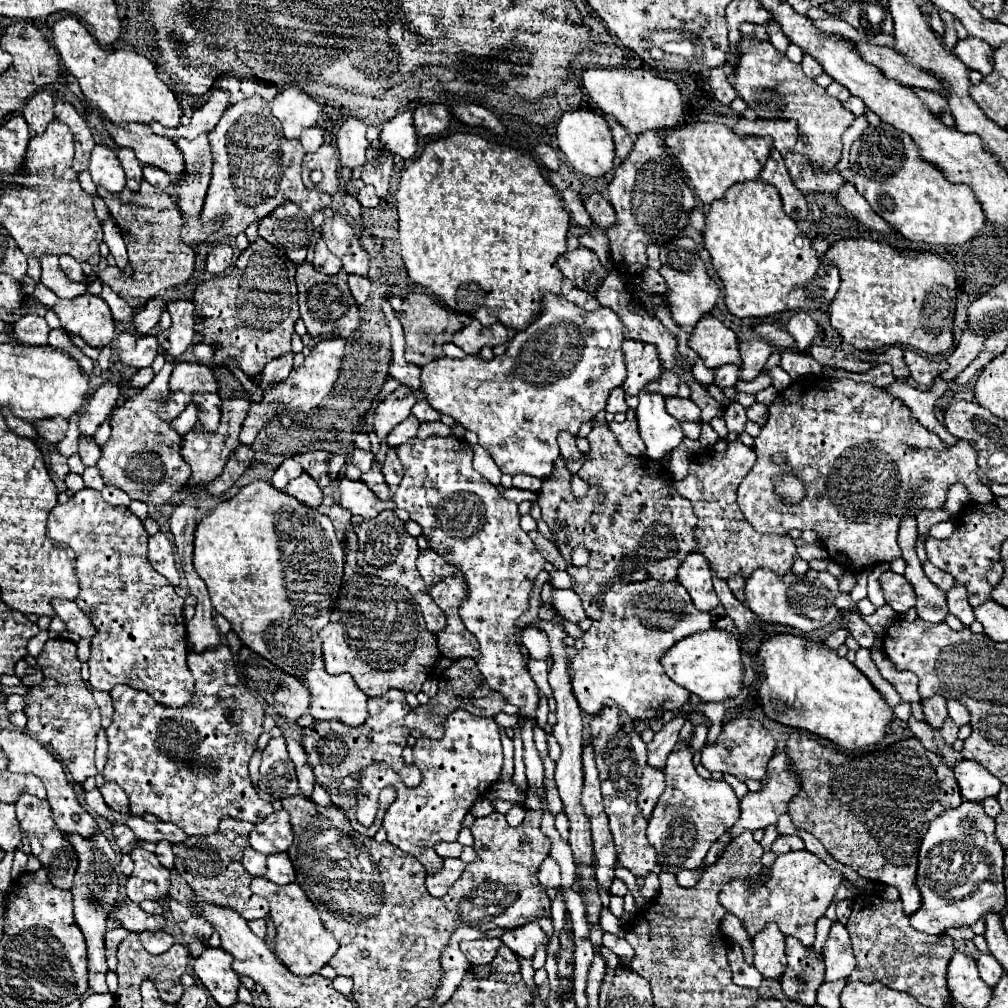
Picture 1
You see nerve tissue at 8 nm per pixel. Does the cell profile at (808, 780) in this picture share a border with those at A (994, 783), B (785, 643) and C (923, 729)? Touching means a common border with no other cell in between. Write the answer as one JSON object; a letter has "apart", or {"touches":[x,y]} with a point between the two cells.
{"A":{"touches":[958,784]},"B":{"touches":[862,749]},"C":{"touches":[926,747]}}

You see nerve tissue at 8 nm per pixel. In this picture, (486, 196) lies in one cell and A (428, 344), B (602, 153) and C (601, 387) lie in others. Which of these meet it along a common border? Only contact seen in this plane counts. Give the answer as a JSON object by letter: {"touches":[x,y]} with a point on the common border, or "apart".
{"A":{"touches":[444,304]},"B":"apart","C":{"touches":[538,311]}}

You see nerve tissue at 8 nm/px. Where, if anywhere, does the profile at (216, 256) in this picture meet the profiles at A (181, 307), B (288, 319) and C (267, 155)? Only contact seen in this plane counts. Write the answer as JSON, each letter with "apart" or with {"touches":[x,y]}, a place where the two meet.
{"A":"apart","B":{"touches":[219,274]},"C":{"touches":[208,253]}}

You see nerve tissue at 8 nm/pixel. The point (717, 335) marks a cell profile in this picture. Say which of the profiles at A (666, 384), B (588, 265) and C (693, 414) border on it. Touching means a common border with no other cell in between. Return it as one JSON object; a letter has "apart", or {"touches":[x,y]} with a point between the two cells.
{"A":"apart","B":"apart","C":"apart"}

